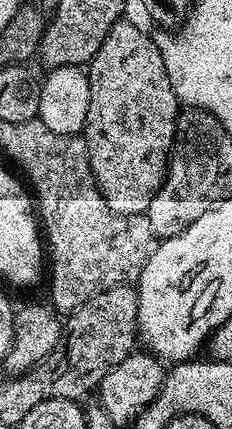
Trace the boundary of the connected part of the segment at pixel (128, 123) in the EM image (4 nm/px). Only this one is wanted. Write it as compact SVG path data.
M121 19L110 27L106 39L102 39L102 47L98 47L86 66L90 83L90 107L86 111L82 134L98 191L108 206L122 215L147 214L150 199L154 199L168 173L168 162L174 149L174 134L178 129L176 87L166 75L160 46L128 20Z

